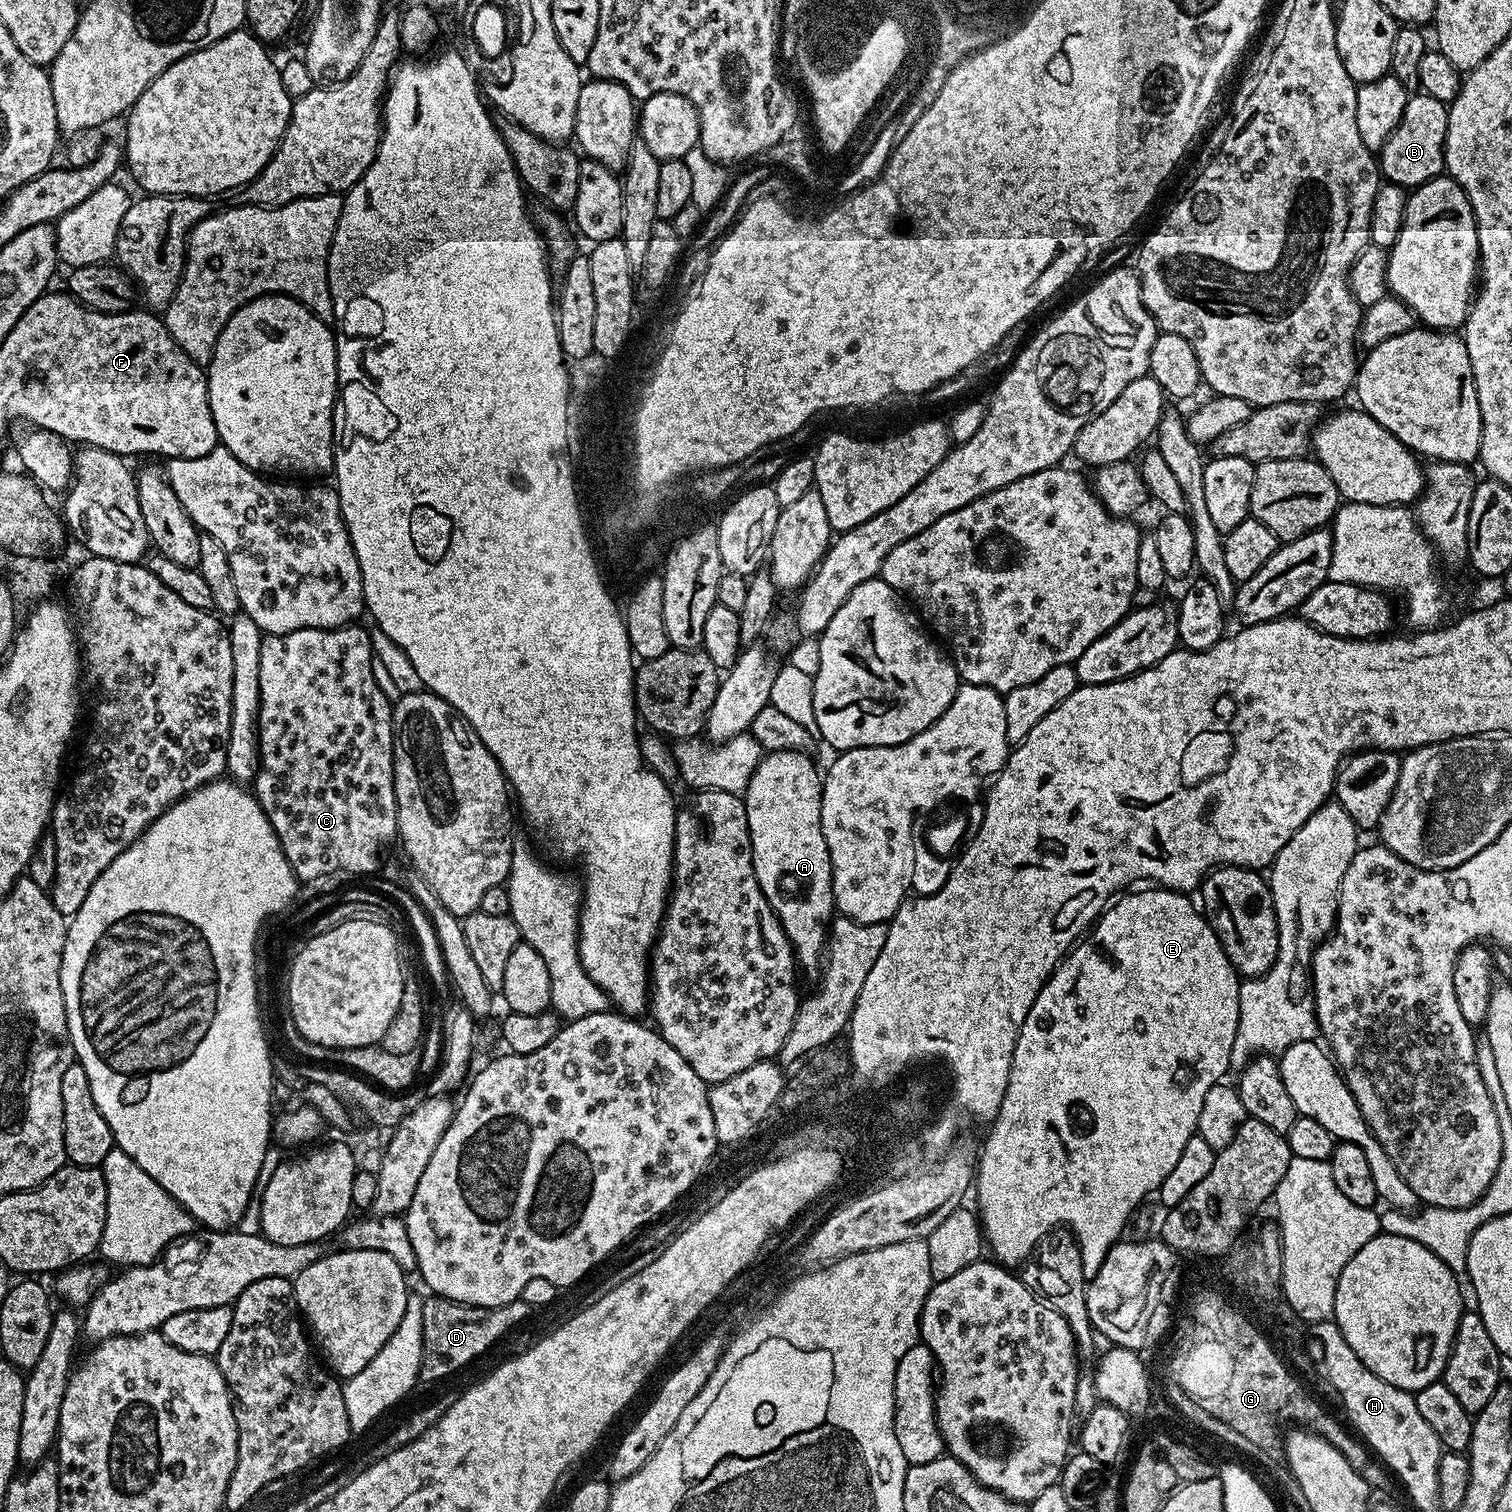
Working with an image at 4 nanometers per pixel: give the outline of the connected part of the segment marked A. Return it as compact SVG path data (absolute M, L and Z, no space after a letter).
M782 749L781 752L768 752L761 755L758 766L754 770L754 774L750 778L750 782L746 786L742 797L746 806L746 822L750 830L750 842L752 843L752 861L754 862L754 874L758 878L758 886L762 890L762 894L766 894L766 898L770 902L770 906L774 910L774 914L780 920L782 930L786 934L786 938L792 943L792 953L796 956L796 963L801 969L816 968L819 969L822 964L822 957L825 955L826 937L829 934L829 927L834 919L834 894L832 893L832 863L830 862L830 850L826 846L826 838L822 834L822 783L821 769L816 769L816 764L811 760L811 755L795 752L794 750Z

